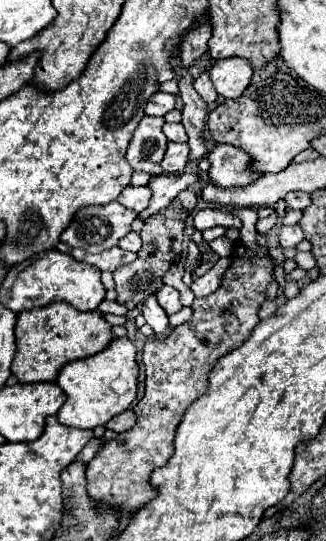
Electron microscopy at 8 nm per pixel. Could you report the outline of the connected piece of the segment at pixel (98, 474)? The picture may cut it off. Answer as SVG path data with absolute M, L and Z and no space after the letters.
M242 240L234 242L230 258L232 264L226 268L220 288L206 298L194 300L192 318L174 328L166 338L150 338L144 344L146 394L132 408L136 424L128 432L106 442L86 468L86 490L100 512L114 510L118 518L124 518L154 500L156 488L150 484L150 474L172 456L176 428L186 408L206 392L208 372L216 360L238 348L260 322L258 308L266 300L268 284L274 280L274 262L270 256L254 256Z

